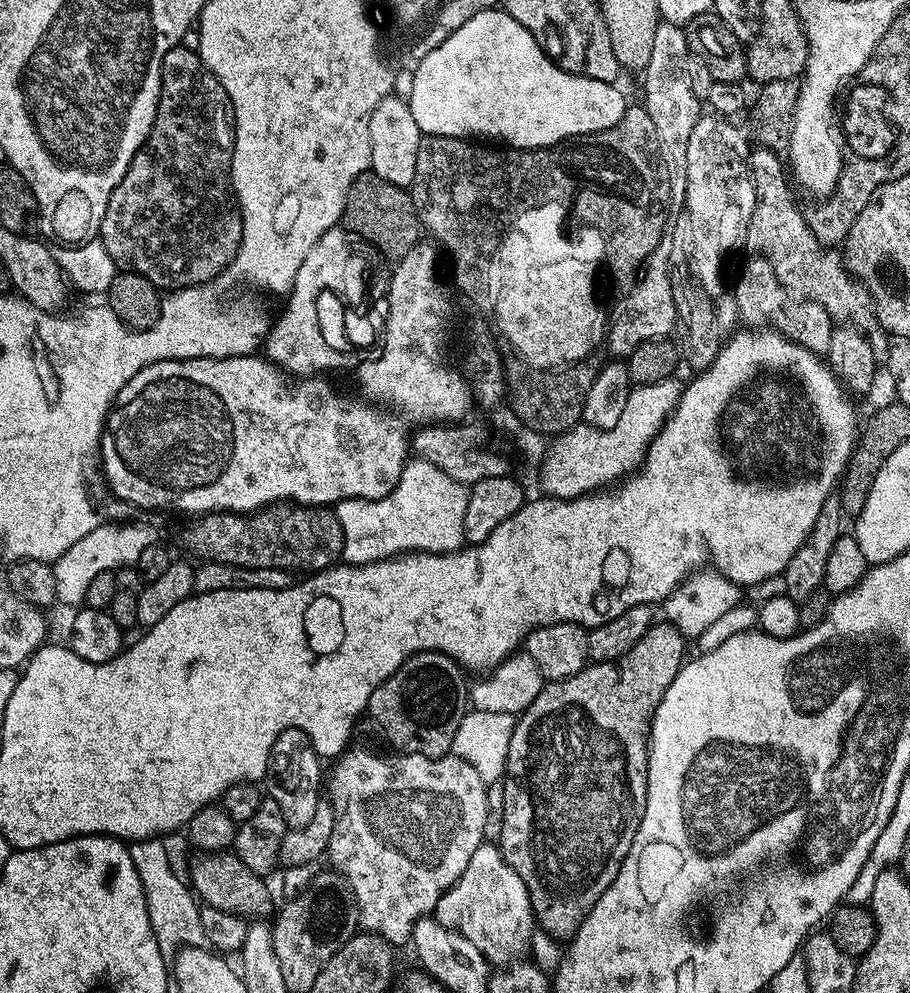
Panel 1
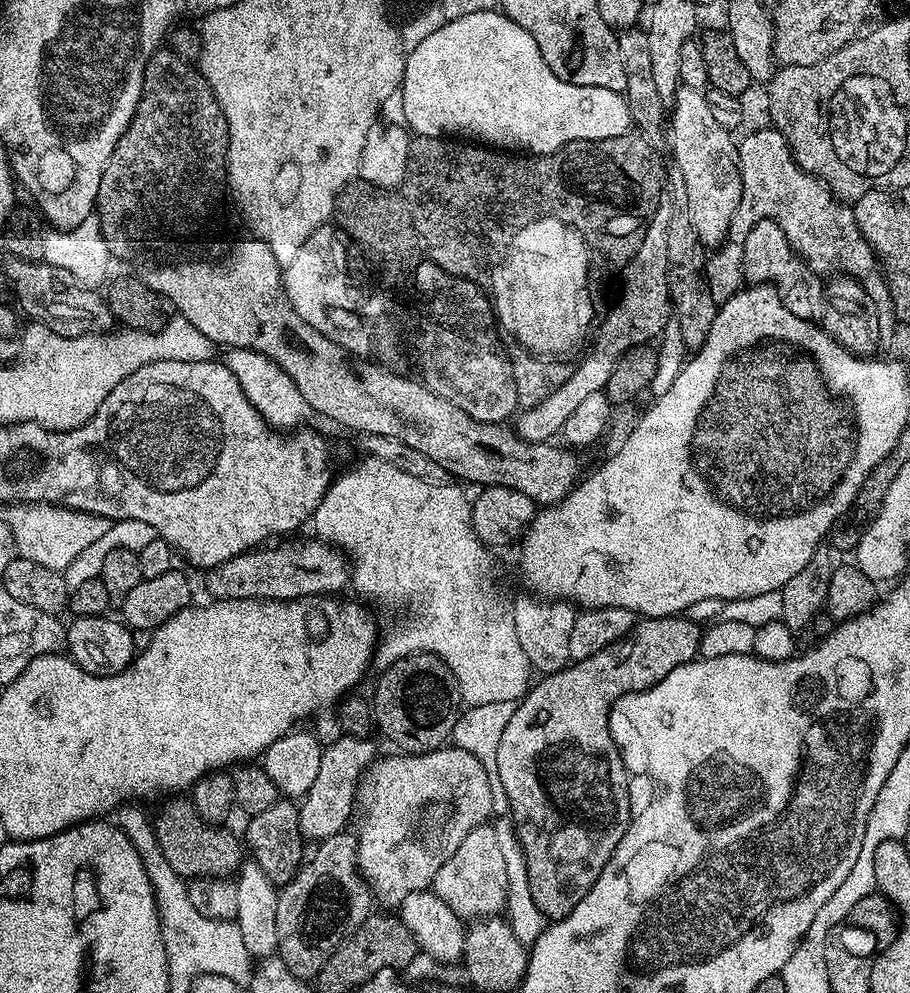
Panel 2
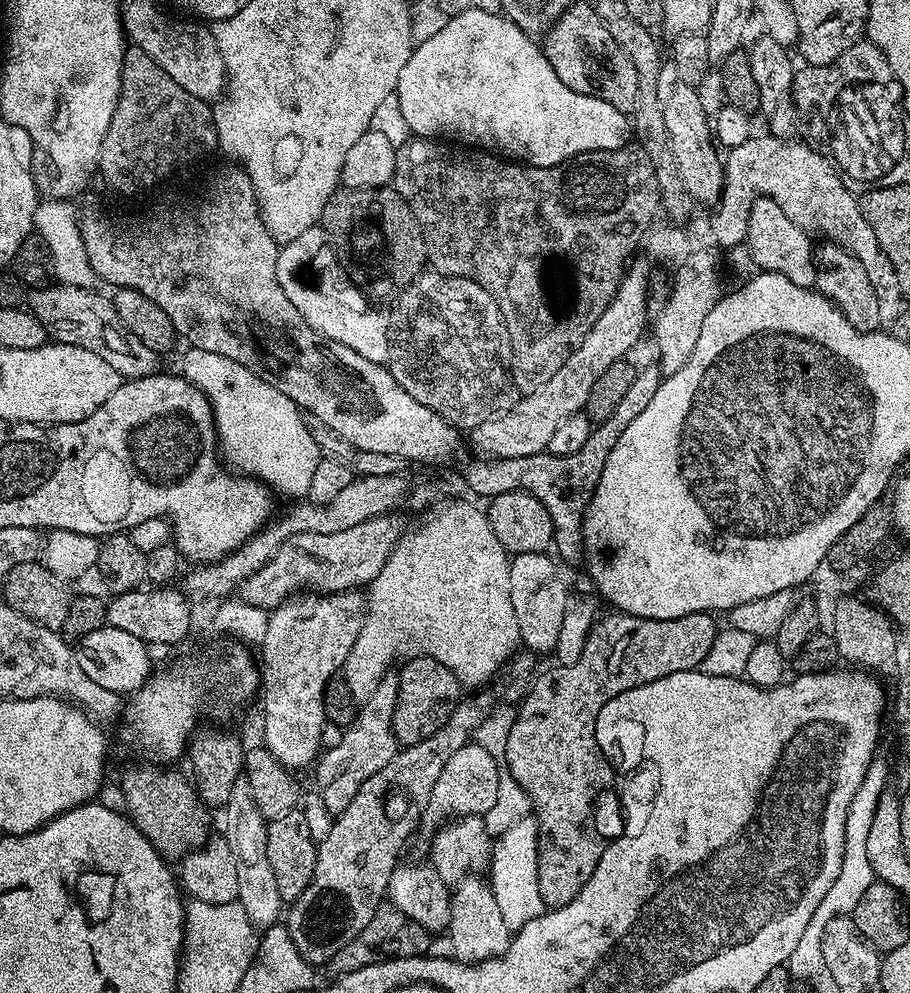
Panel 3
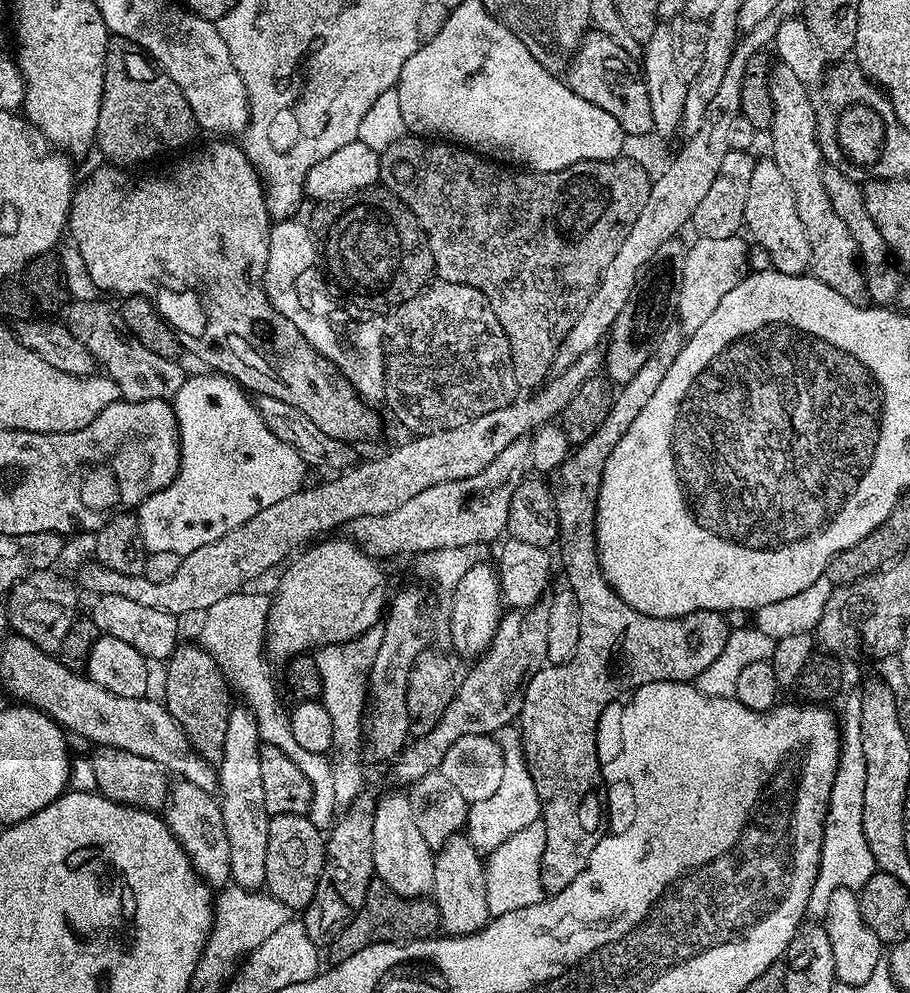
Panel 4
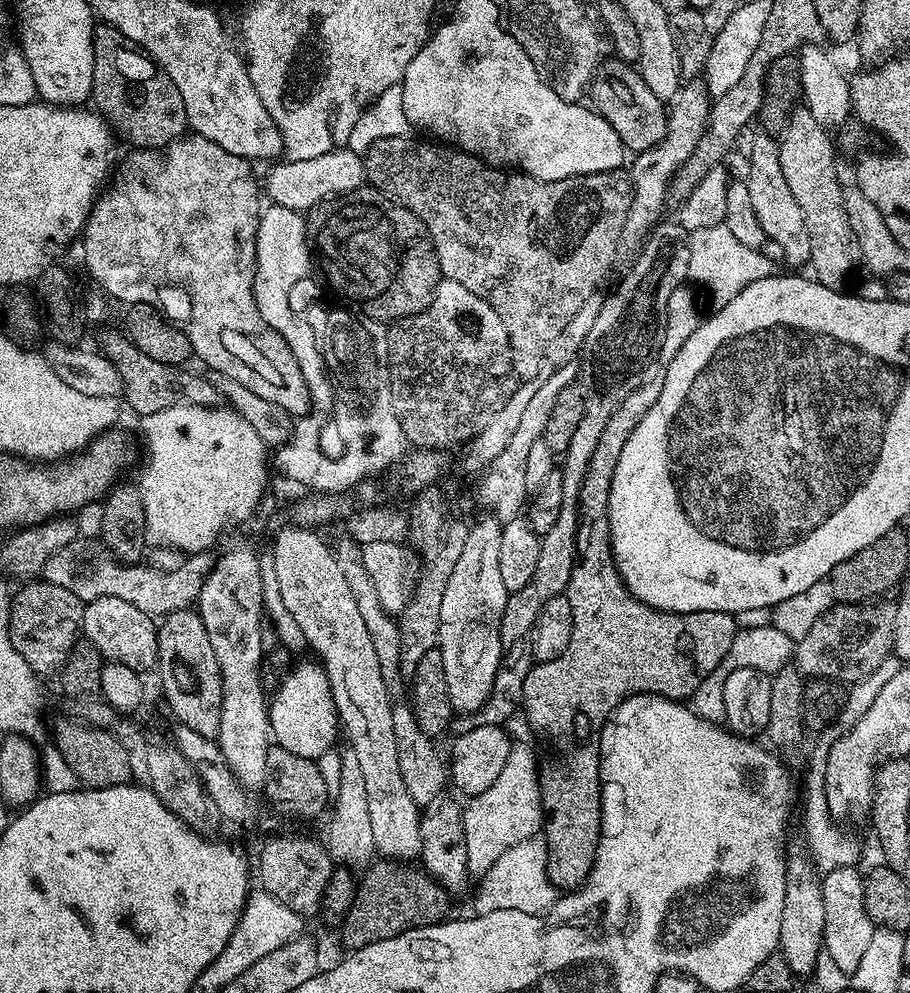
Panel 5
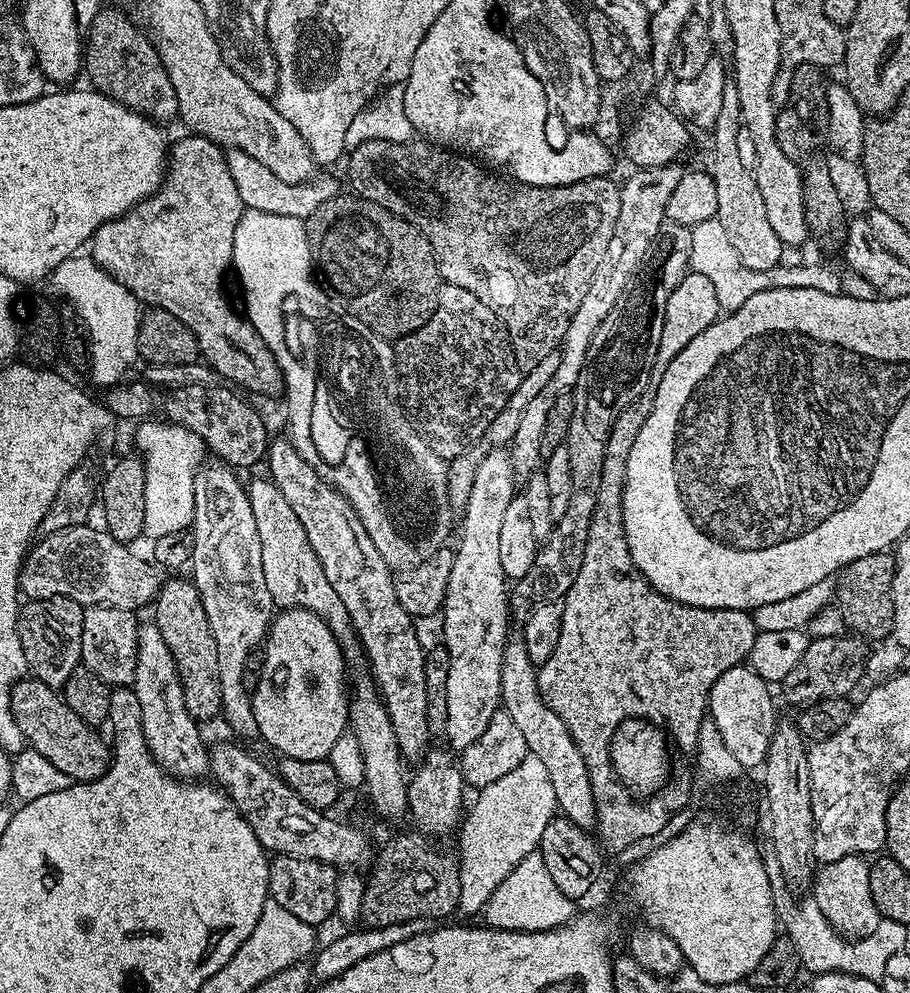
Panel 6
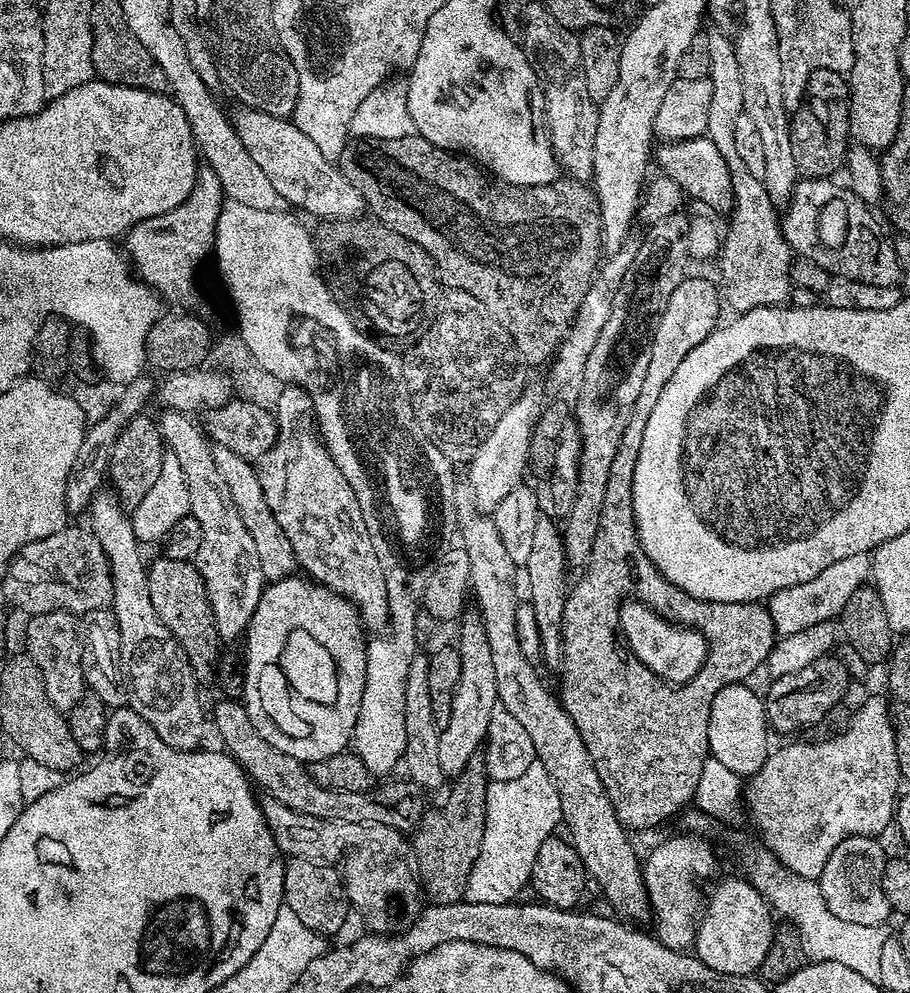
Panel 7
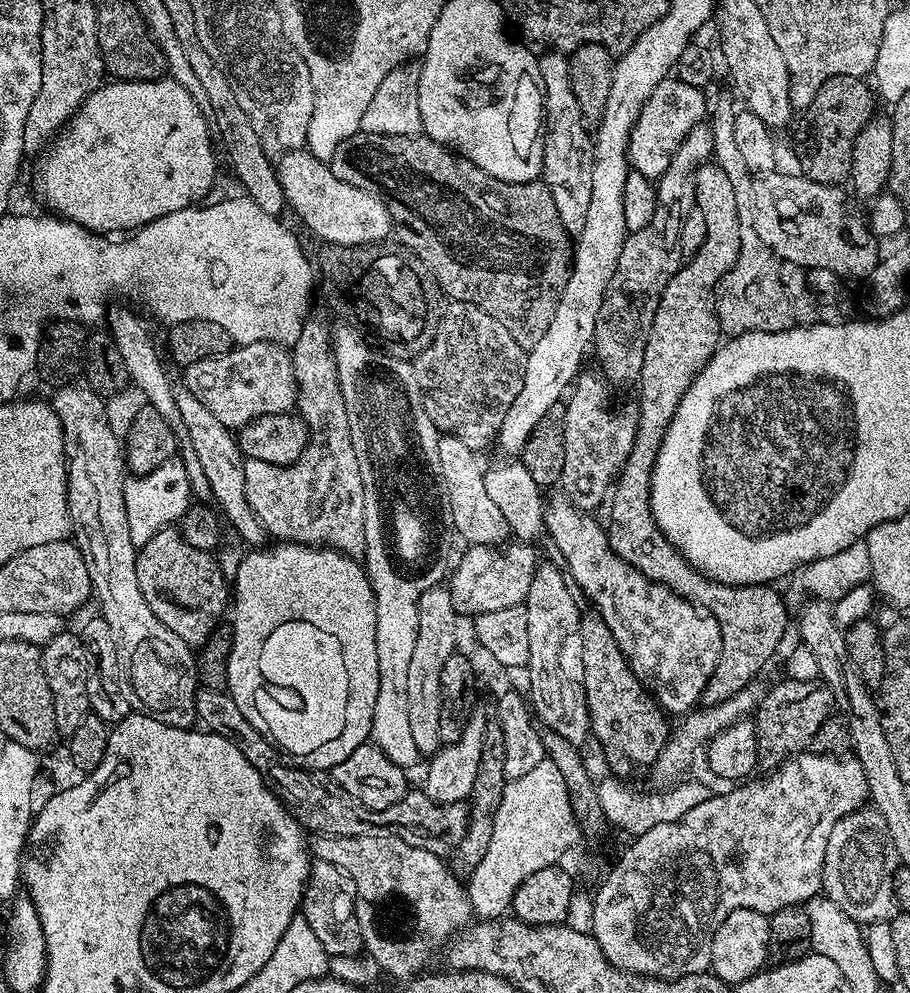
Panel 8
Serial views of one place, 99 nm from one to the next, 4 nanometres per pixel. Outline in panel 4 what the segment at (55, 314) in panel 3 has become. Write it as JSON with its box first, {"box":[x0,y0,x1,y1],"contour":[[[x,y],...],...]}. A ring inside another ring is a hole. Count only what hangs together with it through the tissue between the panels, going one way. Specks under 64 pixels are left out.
{"box":[62,299,186,402],"contour":[[[73,299],[63,309],[62,323],[68,327],[70,334],[90,350],[97,365],[120,388],[123,399],[134,402],[147,400],[171,401],[182,390],[186,371],[179,359],[162,358],[162,354],[153,354],[138,342],[138,338],[128,335],[119,311],[115,307],[103,304],[103,299],[82,301]],[[64,315],[64,316],[63,316]]]}

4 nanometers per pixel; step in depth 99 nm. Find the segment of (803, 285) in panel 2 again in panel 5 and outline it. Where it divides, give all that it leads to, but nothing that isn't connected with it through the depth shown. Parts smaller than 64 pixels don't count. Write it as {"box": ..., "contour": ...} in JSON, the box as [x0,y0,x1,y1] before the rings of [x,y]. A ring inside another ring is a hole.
{"box":[746,131,810,264],"contour":[[[757,131],[754,150],[746,157],[748,177],[746,183],[750,190],[750,203],[767,239],[774,241],[779,255],[788,264],[804,264],[810,261],[810,234],[806,234],[806,218],[802,218],[802,206],[794,202],[790,186],[782,174],[779,143],[769,133]]]}

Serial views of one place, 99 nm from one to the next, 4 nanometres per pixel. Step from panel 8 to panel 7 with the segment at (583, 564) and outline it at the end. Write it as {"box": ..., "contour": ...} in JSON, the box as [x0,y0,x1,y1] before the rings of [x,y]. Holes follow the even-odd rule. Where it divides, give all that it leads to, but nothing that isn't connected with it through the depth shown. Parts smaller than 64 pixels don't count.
{"box":[620,598,709,686],"contour":[[[635,598],[620,605],[620,632],[628,651],[633,652],[651,672],[658,674],[658,678],[670,686],[685,684],[694,678],[708,657],[709,646],[702,633],[685,628],[683,624],[673,624]]]}

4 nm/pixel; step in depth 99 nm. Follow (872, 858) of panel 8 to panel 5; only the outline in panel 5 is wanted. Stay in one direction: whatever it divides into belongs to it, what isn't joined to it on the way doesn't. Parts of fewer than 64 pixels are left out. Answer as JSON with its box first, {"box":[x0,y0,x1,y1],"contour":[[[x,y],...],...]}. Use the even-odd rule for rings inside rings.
{"box":[820,867,877,974],"contour":[[[855,867],[830,870],[823,873],[820,882],[826,910],[823,951],[845,974],[855,972],[858,962],[862,962],[862,954],[866,954],[866,949],[870,947],[870,938],[877,930],[864,909],[864,877],[856,871]]]}

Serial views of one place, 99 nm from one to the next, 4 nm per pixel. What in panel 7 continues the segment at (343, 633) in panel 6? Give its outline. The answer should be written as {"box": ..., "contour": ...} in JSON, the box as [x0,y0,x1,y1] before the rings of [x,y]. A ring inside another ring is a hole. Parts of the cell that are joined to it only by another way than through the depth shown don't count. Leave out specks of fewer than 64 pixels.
{"box":[213,446,298,581],"contour":[[[226,446],[213,447],[214,462],[218,466],[218,474],[226,481],[230,490],[230,498],[234,498],[234,506],[238,506],[238,514],[242,514],[242,522],[246,530],[250,530],[250,538],[254,538],[254,546],[258,550],[258,562],[262,566],[265,581],[285,580],[297,571],[298,563],[294,546],[290,546],[290,538],[278,526],[278,518],[270,512],[266,504],[264,491],[260,485],[260,473],[254,467],[253,461],[244,460],[234,450],[226,450]]]}

